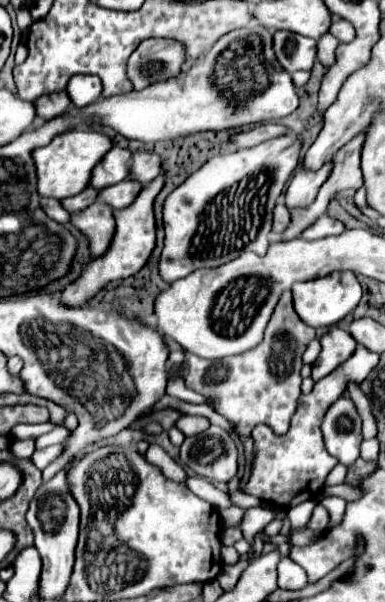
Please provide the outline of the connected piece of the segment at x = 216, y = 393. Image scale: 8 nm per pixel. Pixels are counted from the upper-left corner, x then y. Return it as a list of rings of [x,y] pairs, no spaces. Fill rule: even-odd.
[[[282,295],[270,317],[264,341],[260,345],[256,345],[246,353],[218,361],[206,361],[196,355],[188,355],[186,379],[206,383],[200,385],[186,383],[186,385],[190,385],[190,389],[204,395],[206,399],[214,401],[212,409],[234,425],[234,433],[238,437],[250,435],[250,431],[258,423],[272,427],[276,435],[284,435],[290,427],[290,417],[294,415],[300,397],[302,353],[306,351],[306,345],[312,339],[316,339],[316,329],[306,325],[296,315],[292,295]]]

